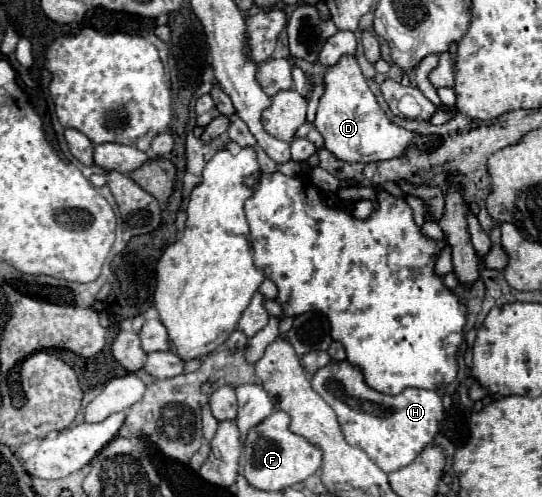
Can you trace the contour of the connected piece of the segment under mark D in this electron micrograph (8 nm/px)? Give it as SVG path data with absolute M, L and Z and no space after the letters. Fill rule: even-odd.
M342 57L342 61L334 67L328 69L326 77L324 77L324 85L326 85L326 91L324 95L320 97L320 103L318 103L318 111L316 111L316 119L314 119L314 127L320 131L320 135L324 137L324 147L340 161L346 161L346 163L376 163L376 161L388 161L388 159L396 159L396 157L404 157L404 153L408 151L408 147L416 147L416 149L422 149L422 151L432 151L436 147L442 145L444 137L440 135L422 135L418 131L408 131L404 127L398 127L394 125L384 109L378 105L374 93L370 91L358 63L354 57Z

